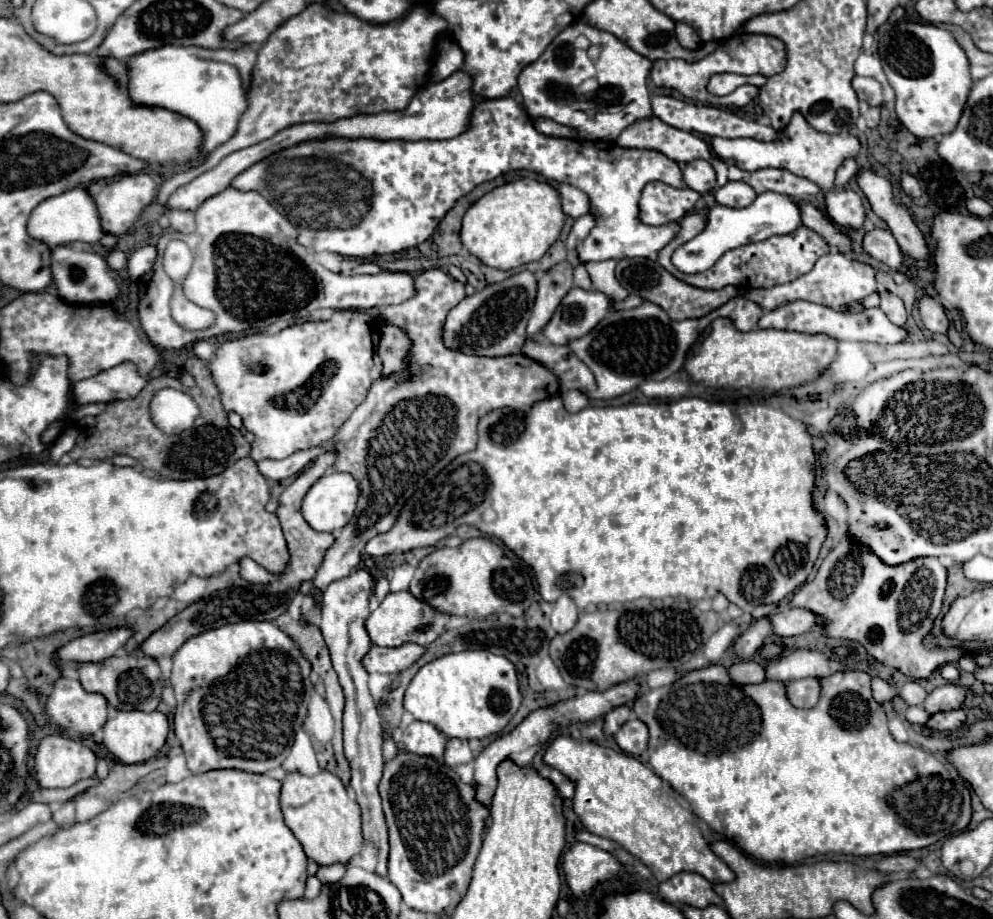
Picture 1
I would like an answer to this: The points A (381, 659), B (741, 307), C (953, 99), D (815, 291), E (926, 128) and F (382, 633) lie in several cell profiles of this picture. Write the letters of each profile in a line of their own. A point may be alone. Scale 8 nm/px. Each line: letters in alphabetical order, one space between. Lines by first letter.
A
B
C E
D
F

